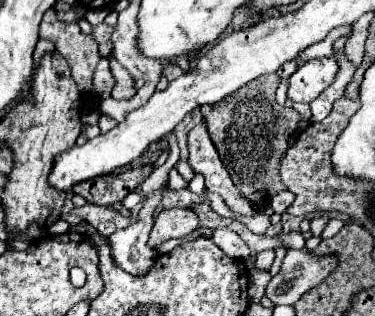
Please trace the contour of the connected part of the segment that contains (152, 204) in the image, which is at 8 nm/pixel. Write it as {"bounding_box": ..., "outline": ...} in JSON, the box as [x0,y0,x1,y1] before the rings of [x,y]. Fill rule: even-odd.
{"bounding_box":[108,186,168,276],"outline":[[[162,186],[154,194],[142,198],[142,208],[140,208],[134,224],[130,224],[128,228],[124,228],[108,238],[116,264],[134,276],[142,276],[154,266],[156,250],[148,248],[146,242],[148,242],[148,234],[152,230],[154,210],[160,206],[162,192],[166,188],[168,186]]]}

